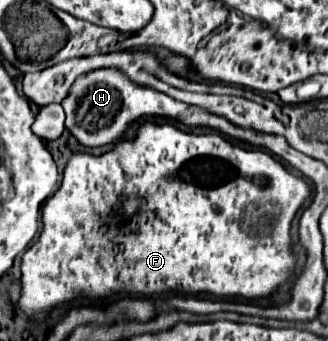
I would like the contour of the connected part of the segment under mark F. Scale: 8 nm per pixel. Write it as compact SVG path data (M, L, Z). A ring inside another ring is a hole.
M144 121L140 123L136 137L126 139L116 143L108 153L100 157L88 157L86 153L74 151L74 155L68 159L66 169L64 169L64 179L60 189L52 195L52 199L46 201L44 209L44 229L38 241L22 255L22 295L18 299L20 311L26 315L26 319L42 325L50 317L50 313L60 305L60 303L72 303L76 299L100 299L110 293L132 293L144 296L160 294L164 291L174 290L184 294L212 293L217 297L242 297L242 299L260 299L268 297L272 291L276 291L282 283L286 283L296 269L296 253L292 249L292 219L304 205L304 201L312 195L310 185L286 171L282 163L278 163L270 153L260 151L260 149L242 149L234 147L228 139L224 139L218 133L182 133L170 123L154 123L154 121ZM124 175L130 175L130 183L124 179ZM142 197L147 199L147 203L142 202ZM120 203L122 207L129 206L129 220L121 220L116 228L107 227L107 218L116 216L114 206Z

